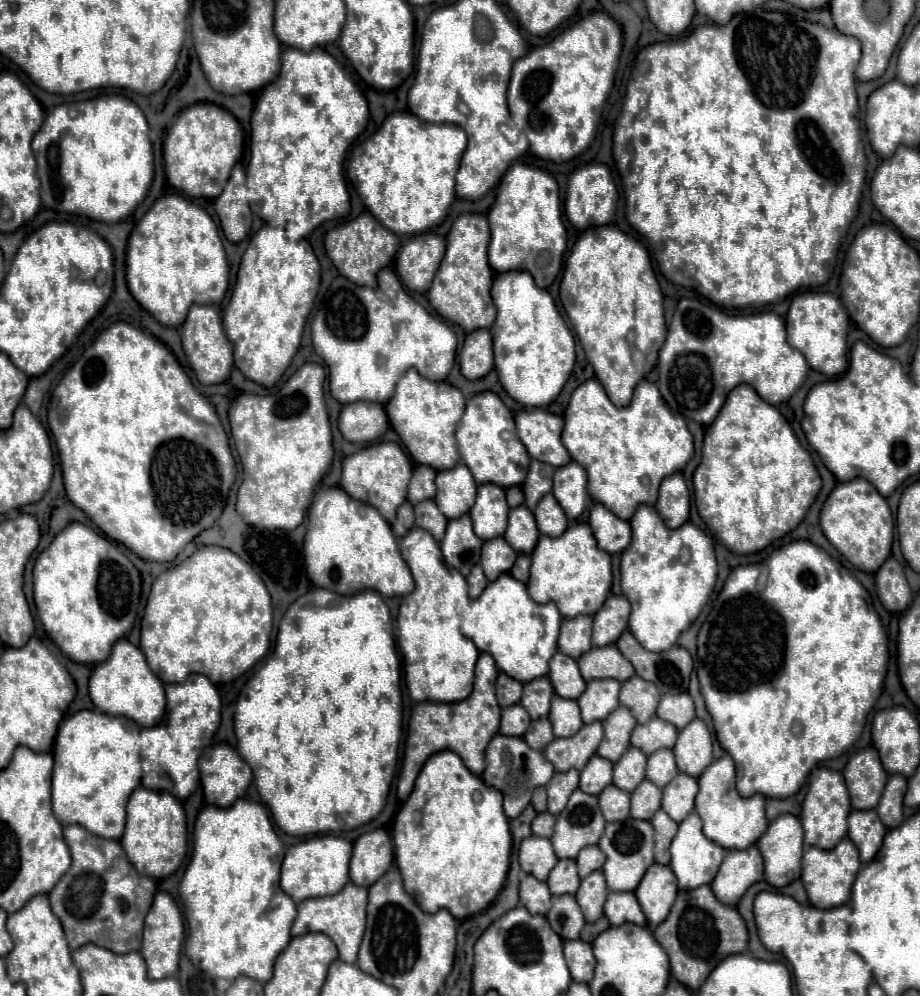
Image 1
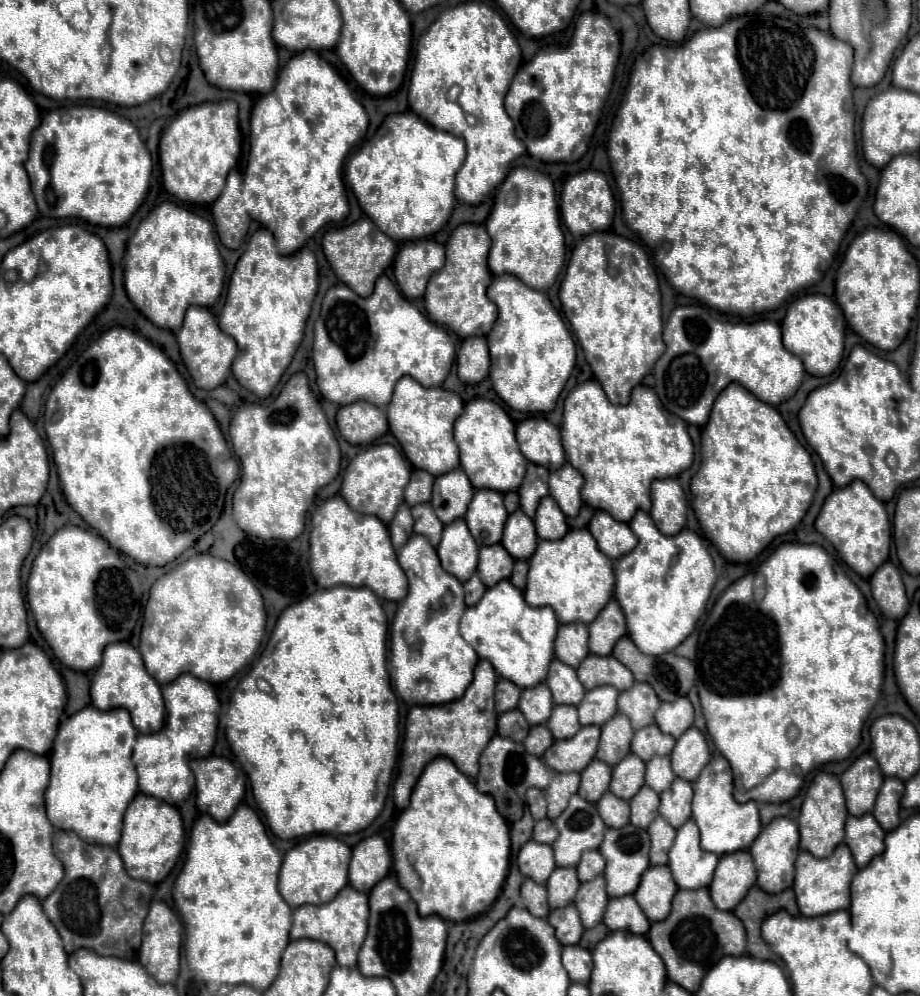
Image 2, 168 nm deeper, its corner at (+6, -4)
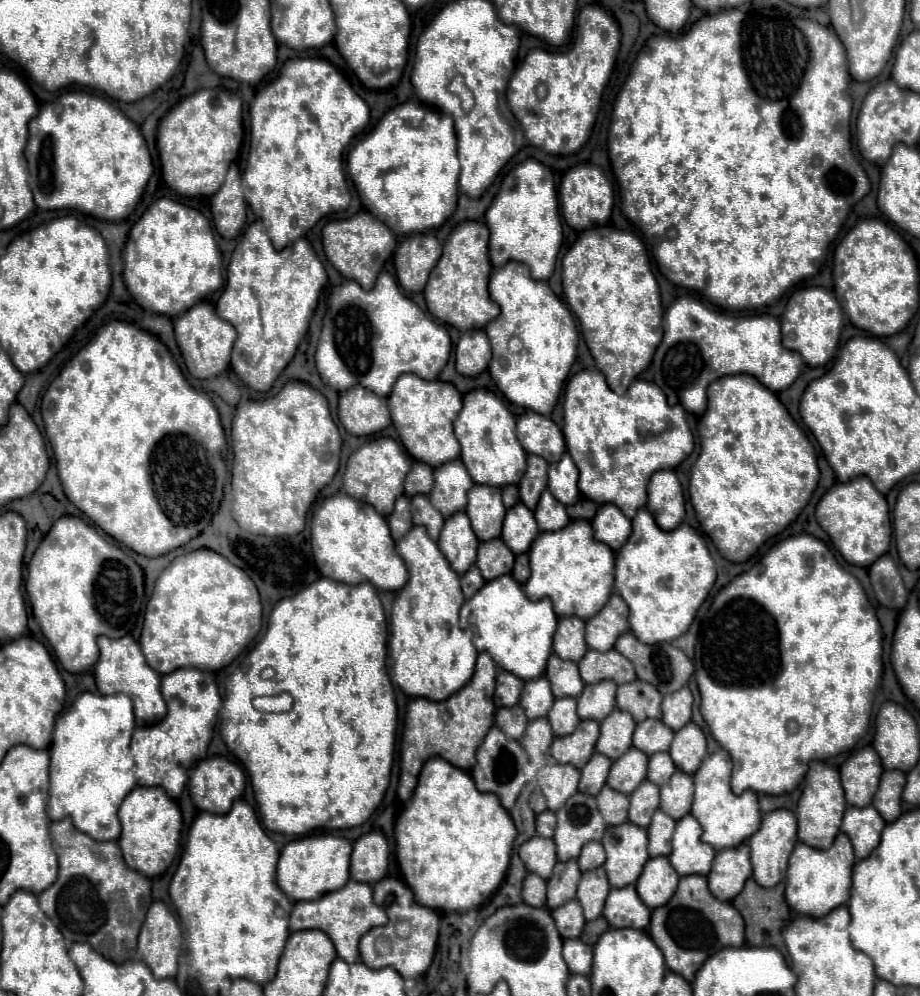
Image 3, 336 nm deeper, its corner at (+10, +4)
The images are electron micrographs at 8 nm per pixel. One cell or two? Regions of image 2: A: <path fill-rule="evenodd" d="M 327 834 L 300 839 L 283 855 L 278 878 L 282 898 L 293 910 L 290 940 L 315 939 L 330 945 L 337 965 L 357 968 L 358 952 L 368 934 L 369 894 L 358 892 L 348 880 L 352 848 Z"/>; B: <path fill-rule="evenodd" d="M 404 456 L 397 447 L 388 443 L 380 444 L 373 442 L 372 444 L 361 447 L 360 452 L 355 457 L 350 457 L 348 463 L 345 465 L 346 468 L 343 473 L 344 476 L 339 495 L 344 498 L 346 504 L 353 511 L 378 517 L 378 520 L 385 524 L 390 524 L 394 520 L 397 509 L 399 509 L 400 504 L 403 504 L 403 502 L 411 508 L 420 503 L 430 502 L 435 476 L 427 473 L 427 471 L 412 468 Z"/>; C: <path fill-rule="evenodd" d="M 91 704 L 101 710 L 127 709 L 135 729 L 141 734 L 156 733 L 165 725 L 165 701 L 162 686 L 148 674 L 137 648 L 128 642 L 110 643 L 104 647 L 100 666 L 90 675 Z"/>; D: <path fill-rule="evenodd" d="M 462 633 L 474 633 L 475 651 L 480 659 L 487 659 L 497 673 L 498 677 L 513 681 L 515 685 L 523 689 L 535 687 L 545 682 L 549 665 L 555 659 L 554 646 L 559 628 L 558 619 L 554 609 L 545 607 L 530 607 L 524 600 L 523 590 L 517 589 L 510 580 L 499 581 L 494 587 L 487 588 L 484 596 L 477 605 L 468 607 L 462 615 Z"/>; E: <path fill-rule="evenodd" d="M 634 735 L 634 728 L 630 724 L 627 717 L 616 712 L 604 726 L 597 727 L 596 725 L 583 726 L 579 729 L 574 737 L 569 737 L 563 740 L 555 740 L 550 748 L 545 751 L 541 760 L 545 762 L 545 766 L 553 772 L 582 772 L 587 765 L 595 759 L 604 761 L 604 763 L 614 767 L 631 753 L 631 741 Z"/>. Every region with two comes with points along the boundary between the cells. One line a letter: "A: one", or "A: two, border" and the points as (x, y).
A: two, border (349, 884), (331, 900), (322, 904), (301, 904), (293, 910)
B: two, border (412, 468), (410, 470), (410, 478), (404, 488), (403, 497), (405, 501)
C: one
D: one
E: two, border (601, 728), (594, 754), (595, 757)

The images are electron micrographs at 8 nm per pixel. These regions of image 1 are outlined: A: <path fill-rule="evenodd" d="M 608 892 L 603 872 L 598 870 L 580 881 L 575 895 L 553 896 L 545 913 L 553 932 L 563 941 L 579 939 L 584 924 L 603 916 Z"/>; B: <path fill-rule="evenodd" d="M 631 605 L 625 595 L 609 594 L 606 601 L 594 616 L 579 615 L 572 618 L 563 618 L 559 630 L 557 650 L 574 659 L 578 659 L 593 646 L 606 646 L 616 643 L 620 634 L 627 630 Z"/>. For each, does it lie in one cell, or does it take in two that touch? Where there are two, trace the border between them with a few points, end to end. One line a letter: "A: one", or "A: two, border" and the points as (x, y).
A: two, border (572, 896), (575, 898), (586, 922)
B: two, border (593, 616), (590, 633), (590, 640), (593, 645)

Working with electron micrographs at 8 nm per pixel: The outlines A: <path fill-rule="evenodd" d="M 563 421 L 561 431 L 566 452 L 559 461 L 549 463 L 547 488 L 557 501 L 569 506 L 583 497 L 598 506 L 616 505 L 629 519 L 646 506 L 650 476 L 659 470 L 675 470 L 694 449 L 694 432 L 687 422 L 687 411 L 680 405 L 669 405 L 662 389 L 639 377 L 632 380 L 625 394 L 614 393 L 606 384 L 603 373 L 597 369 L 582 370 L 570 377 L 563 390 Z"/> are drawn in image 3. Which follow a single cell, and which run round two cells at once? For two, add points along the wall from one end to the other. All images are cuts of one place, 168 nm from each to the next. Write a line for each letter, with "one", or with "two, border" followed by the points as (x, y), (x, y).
A: two, border (567, 451), (578, 471), (577, 488), (582, 496)

